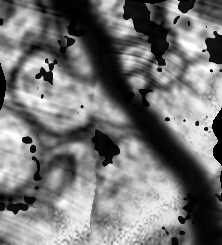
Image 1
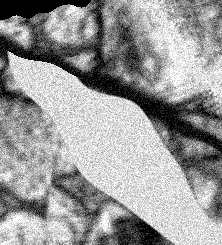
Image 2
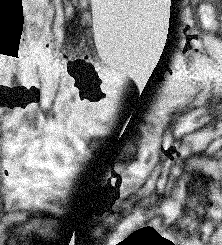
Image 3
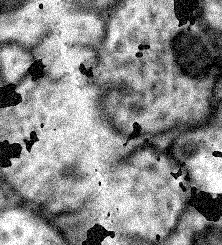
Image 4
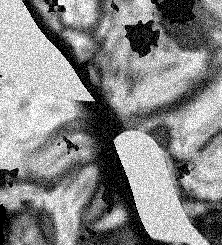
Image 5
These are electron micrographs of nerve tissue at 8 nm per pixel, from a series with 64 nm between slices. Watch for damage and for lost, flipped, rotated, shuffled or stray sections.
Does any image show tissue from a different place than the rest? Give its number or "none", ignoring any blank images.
3

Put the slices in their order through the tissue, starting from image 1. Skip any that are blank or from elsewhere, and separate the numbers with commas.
1, 2, 4, 5

